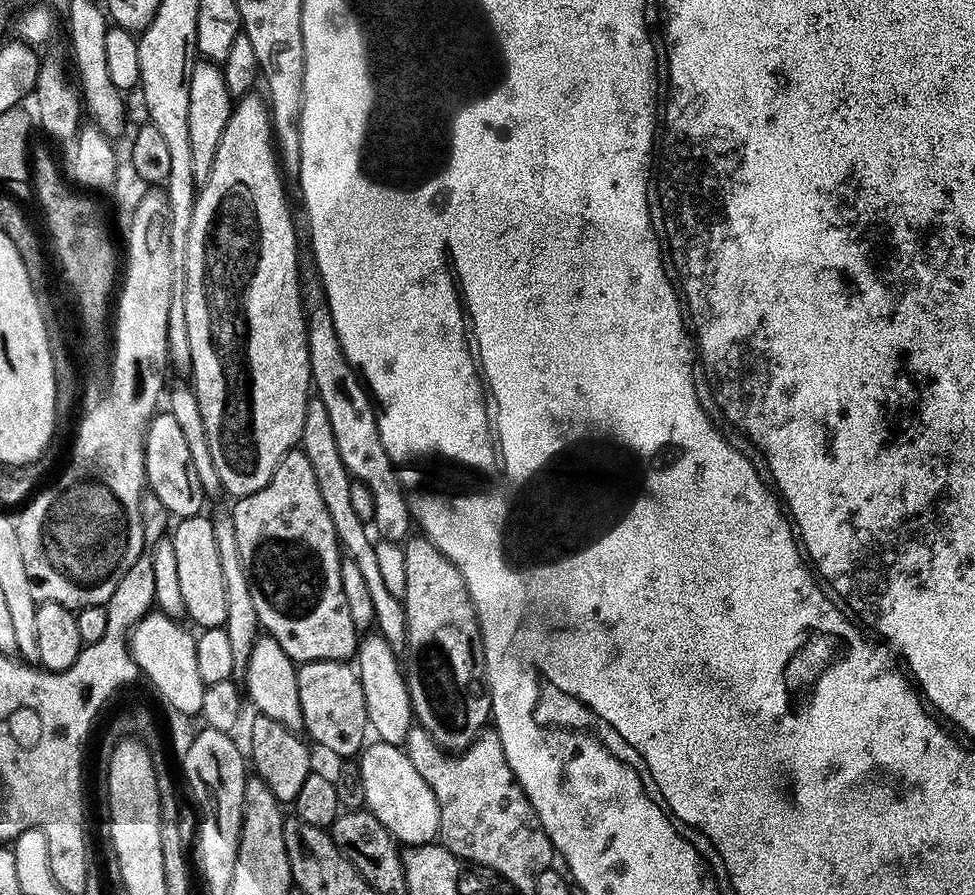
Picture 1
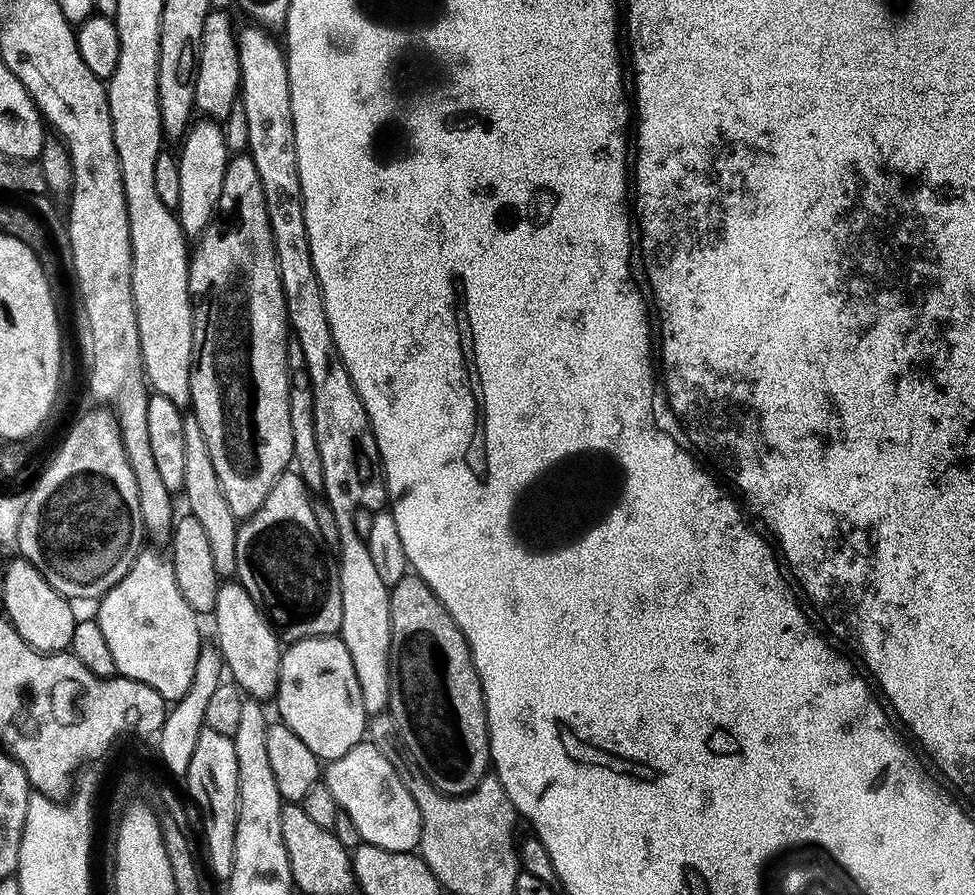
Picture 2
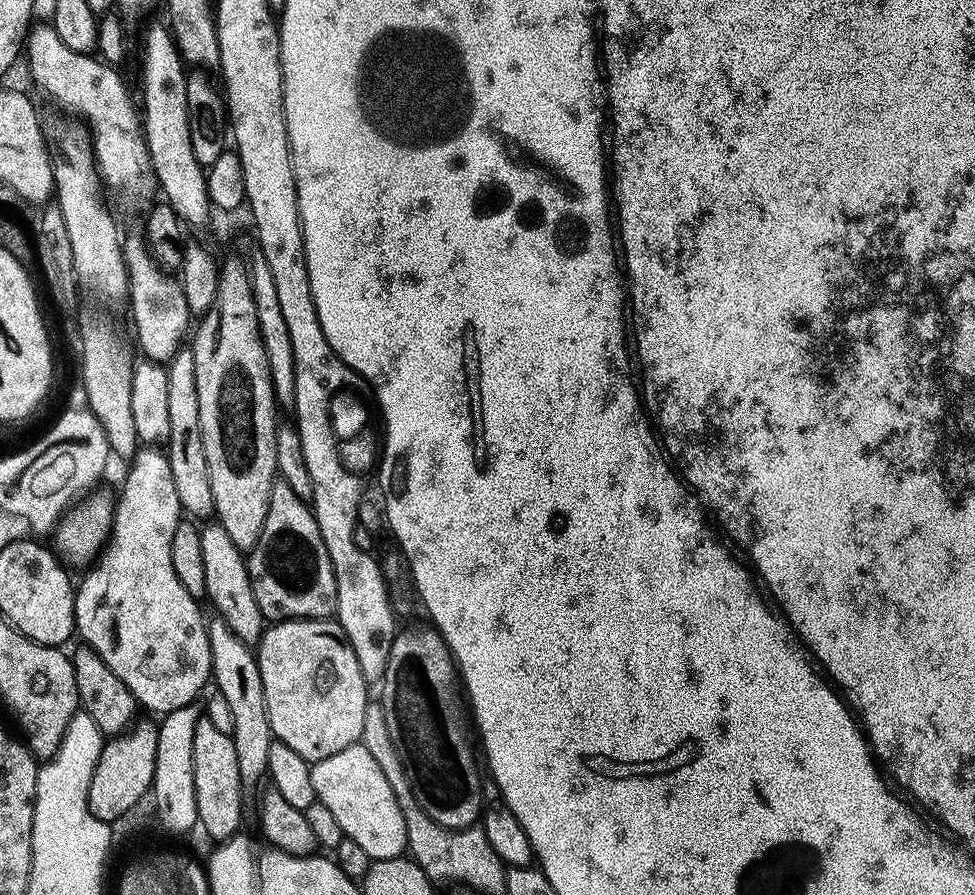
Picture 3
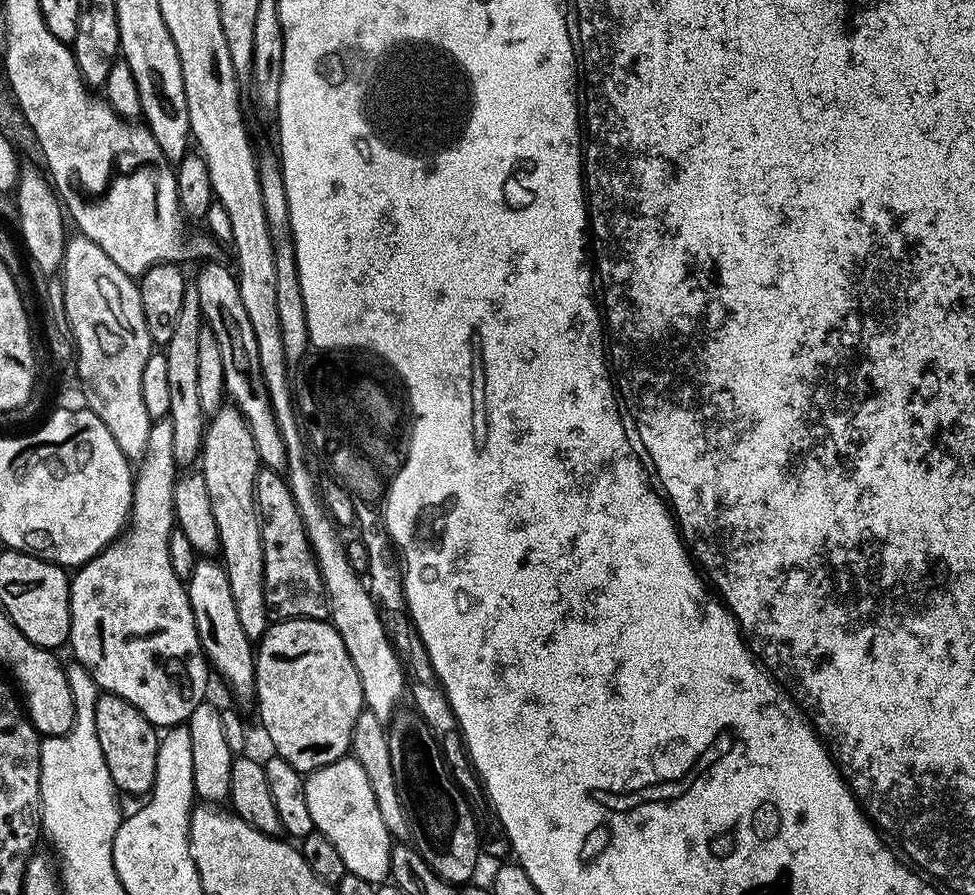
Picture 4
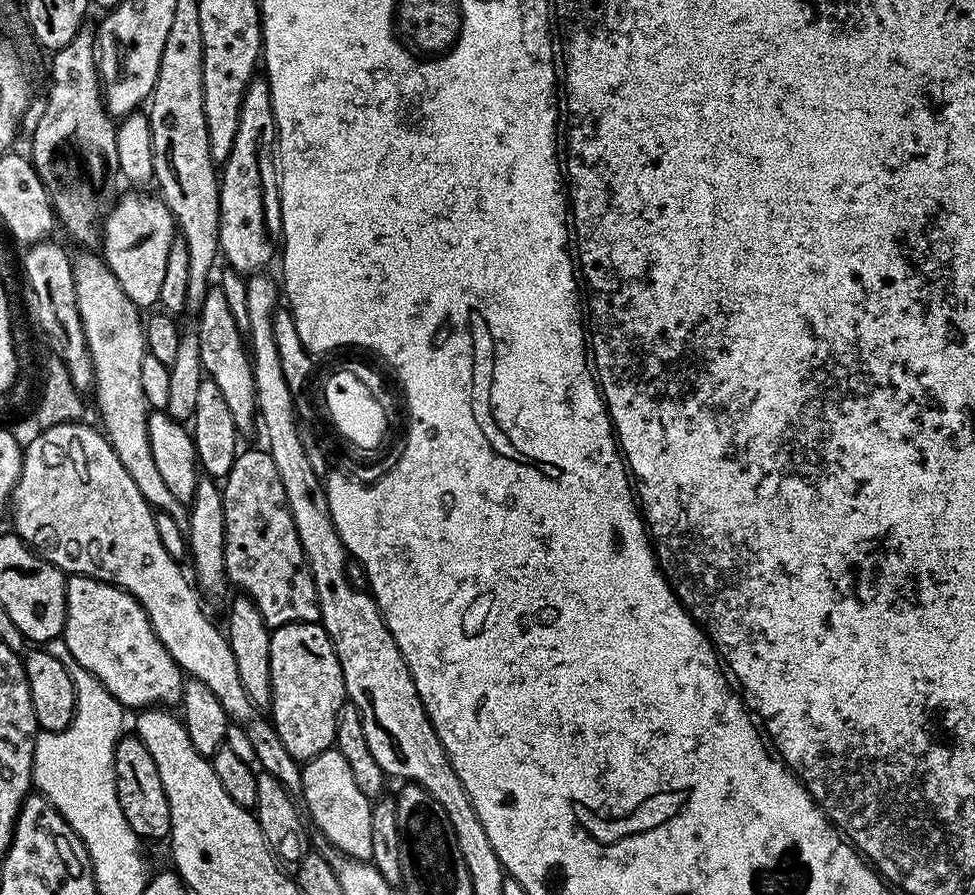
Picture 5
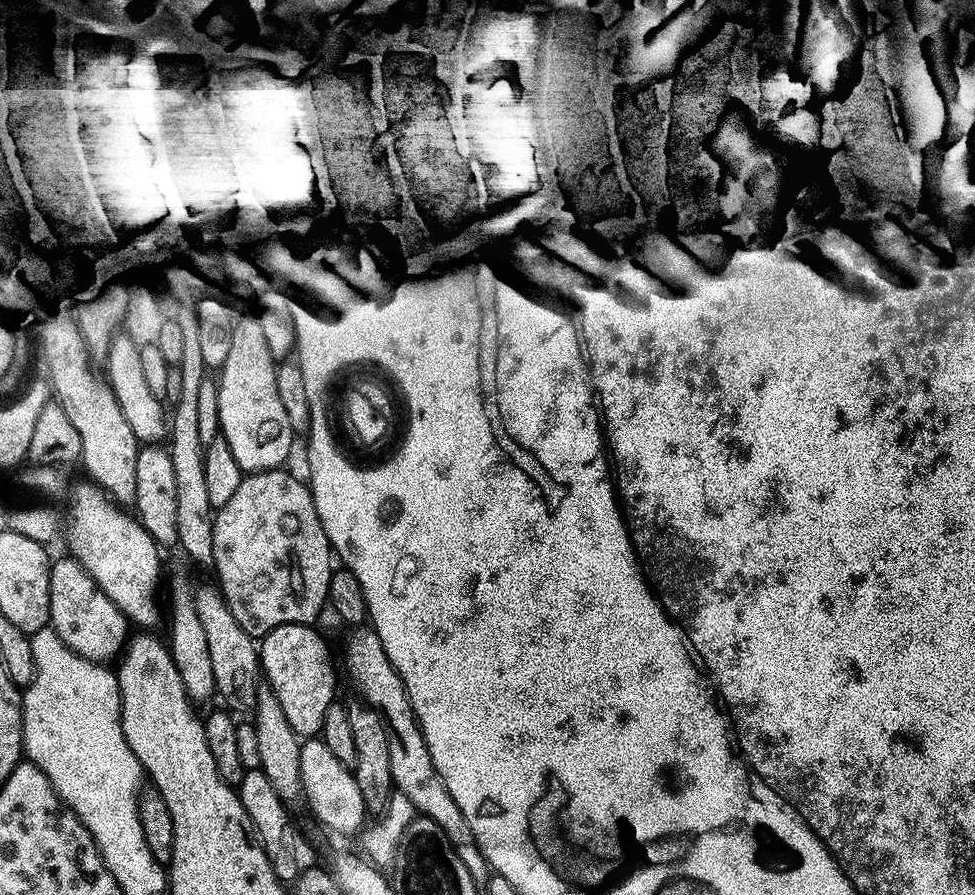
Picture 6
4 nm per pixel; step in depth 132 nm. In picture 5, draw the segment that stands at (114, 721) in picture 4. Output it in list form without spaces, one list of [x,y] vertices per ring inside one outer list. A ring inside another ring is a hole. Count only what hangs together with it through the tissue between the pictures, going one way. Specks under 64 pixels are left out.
[[[135,734],[121,735],[112,753],[114,754],[114,786],[118,794],[118,806],[122,806],[122,814],[126,814],[126,822],[130,822],[130,830],[134,830],[134,834],[144,842],[167,841],[172,835],[170,802],[166,798],[166,786],[162,786],[162,777],[158,774],[154,754],[146,750],[140,737]]]

